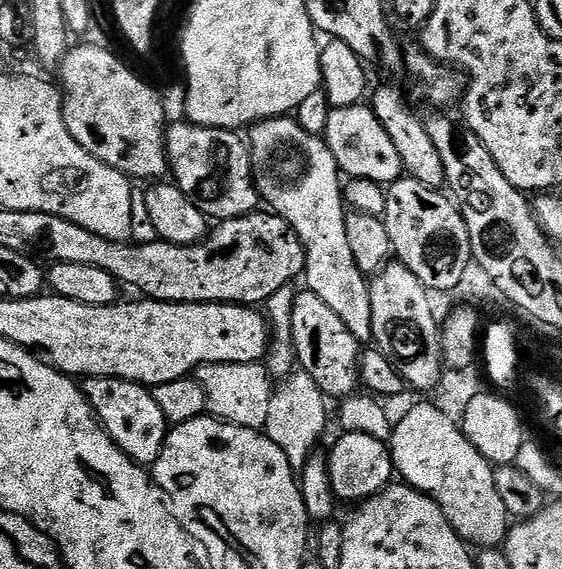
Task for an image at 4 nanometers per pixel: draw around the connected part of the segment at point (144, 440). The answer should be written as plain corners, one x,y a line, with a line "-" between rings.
87,377
83,388
89,406
98,421
109,434
109,438
129,456
132,461
146,467
152,466
165,446
167,422
159,403
155,403
152,392
140,381
128,381
118,377

